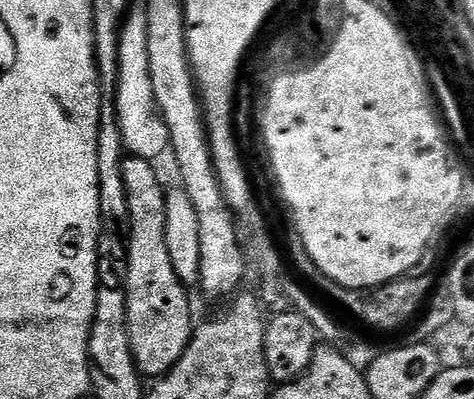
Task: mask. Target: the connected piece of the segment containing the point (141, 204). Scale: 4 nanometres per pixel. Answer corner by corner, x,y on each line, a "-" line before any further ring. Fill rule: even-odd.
147,159
124,160
124,176
126,177
126,197
130,205
130,221
132,234
128,237
128,336
132,346
132,356
136,358
136,366
145,376
163,377
172,370
180,360
180,353
188,347
190,327
188,331
188,299
182,292
182,284
178,273
172,271
170,253
164,248
164,196
166,187
156,183
155,166

